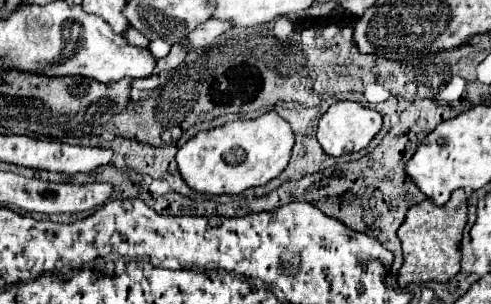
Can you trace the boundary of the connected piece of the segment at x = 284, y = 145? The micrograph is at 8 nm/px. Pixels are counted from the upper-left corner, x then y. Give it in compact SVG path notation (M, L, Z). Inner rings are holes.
M265 112L255 120L237 120L207 132L197 132L177 152L177 166L195 192L203 194L241 194L247 188L263 186L277 178L289 164L293 148L291 126L277 114Z

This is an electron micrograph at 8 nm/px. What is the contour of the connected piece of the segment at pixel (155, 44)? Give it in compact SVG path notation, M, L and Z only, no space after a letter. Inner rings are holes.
M153 40L149 46L147 46L147 50L149 50L149 54L153 56L153 58L163 58L163 56L167 56L169 54L169 44L167 42L159 42L159 40Z

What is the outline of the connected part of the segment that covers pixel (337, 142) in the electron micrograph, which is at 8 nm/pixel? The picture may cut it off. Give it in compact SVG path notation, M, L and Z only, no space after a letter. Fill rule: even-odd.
M335 102L319 120L317 126L317 140L323 146L323 150L329 156L343 156L349 152L359 152L369 146L369 142L375 138L375 134L381 128L381 114L371 108L363 108L357 102Z

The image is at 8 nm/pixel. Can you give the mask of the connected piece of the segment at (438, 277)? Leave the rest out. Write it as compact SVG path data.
M459 188L451 194L445 206L435 206L431 200L423 200L417 206L411 206L405 222L397 230L397 236L403 244L403 266L397 274L399 286L407 286L411 282L447 282L461 268L461 234L467 224L467 196Z

